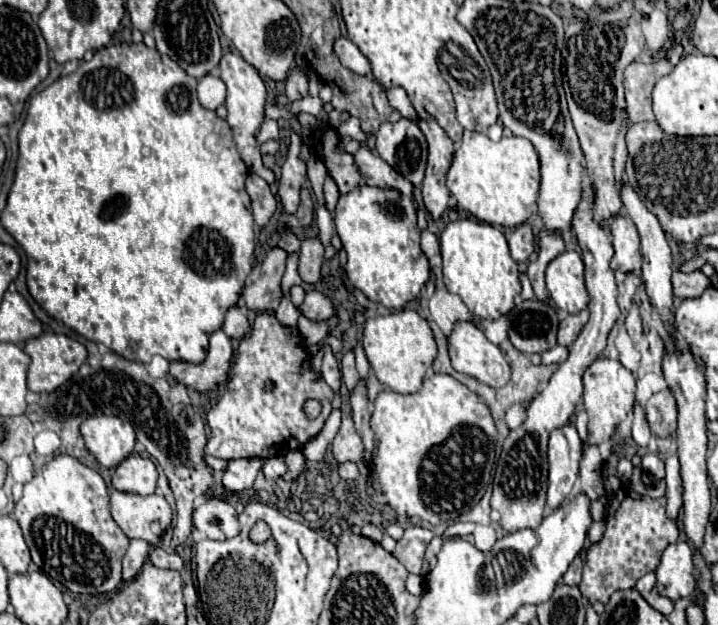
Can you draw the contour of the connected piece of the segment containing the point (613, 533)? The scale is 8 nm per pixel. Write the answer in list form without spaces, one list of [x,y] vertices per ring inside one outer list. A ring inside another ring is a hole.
[[[625,493],[625,499],[619,501],[619,509],[613,511],[613,521],[609,523],[609,515],[605,517],[605,533],[599,543],[593,543],[587,549],[585,565],[583,565],[583,581],[579,585],[583,597],[589,603],[601,601],[607,603],[615,591],[631,589],[639,577],[653,571],[659,563],[661,551],[669,543],[677,543],[679,529],[677,523],[665,517],[665,499],[631,499]]]

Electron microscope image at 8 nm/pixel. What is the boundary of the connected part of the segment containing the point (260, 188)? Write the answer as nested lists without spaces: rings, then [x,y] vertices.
[[[249,173],[247,193],[251,197],[251,209],[253,209],[255,223],[263,229],[277,209],[277,199],[271,193],[271,185],[263,177],[259,177],[255,173]]]

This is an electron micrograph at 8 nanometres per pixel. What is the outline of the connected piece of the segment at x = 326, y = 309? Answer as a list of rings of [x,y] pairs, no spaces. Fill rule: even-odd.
[[[309,291],[301,305],[301,313],[311,321],[325,321],[335,313],[335,309],[327,295],[323,295],[321,291]]]

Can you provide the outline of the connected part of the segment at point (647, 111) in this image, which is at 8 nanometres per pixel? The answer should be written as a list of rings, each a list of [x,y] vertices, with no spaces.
[[[661,59],[657,63],[631,63],[625,69],[625,99],[627,99],[627,115],[629,123],[641,123],[641,121],[653,121],[653,109],[651,109],[651,91],[655,87],[657,77],[663,77],[671,71],[671,65],[667,59]]]

